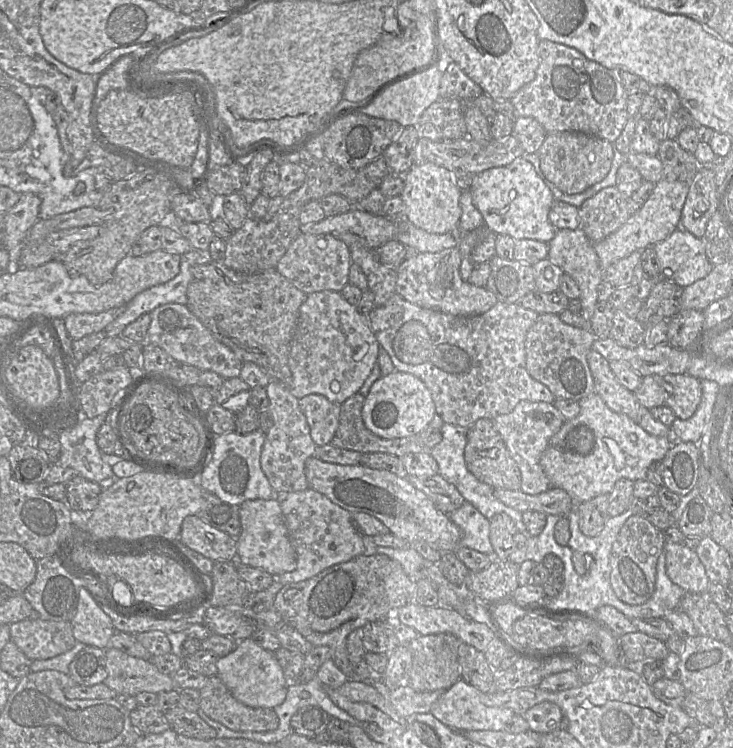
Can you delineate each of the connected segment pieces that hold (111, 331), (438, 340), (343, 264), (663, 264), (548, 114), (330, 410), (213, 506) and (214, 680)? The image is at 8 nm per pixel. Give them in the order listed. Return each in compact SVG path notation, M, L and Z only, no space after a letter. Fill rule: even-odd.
M196 249L181 255L180 270L172 280L148 288L136 295L124 306L124 311L110 323L104 332L106 337L119 337L124 329L143 314L151 313L155 308L168 304L187 304L187 287L191 280L191 267L213 261L207 252Z
M395 293L383 305L373 308L368 322L395 369L416 376L426 385L444 423L469 428L481 418L494 419L510 413L520 401L554 404L556 398L549 388L531 377L526 367L525 339L538 316L518 302L500 301L481 315L455 316L419 307Z
M300 233L290 244L276 270L305 294L330 290L341 292L349 282L350 248L331 234Z
M679 227L665 240L653 245L660 268L660 279L684 288L706 277L714 268L705 253L702 239Z
M541 40L538 45L539 66L535 78L524 85L512 98L516 117L536 119L548 134L573 131L593 135L611 143L620 136L627 120L628 91L620 80L618 72L588 59L577 49L553 42Z
M309 394L299 399L299 407L307 419L312 440L317 446L331 443L339 425L340 405L320 394Z
M203 491L203 508L196 516L235 539L240 536L240 506L227 503L210 492Z
M218 675L208 677L200 693L200 709L211 719L225 727L241 732L270 732L277 729L279 719L273 708L253 708L239 702Z

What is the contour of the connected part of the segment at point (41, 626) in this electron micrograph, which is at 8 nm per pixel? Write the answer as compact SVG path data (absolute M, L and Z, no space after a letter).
M34 616L9 626L11 641L31 661L55 657L77 643L69 621L48 621Z

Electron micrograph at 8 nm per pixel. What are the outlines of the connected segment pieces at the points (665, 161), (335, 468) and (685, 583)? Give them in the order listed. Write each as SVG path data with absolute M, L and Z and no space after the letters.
M677 140L661 141L657 156L663 165L663 179L690 183L694 180L700 164L694 154L684 150Z
M315 456L305 462L309 487L322 493L350 513L365 512L383 522L390 532L408 543L426 542L441 553L455 552L461 540L460 528L449 515L436 509L432 501L406 477L367 466L329 463Z
M665 542L666 573L686 593L706 593L711 581L695 550L679 543Z

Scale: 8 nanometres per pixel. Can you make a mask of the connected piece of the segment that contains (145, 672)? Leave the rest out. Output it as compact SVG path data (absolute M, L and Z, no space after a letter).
M116 648L105 649L105 685L118 695L169 692L176 689L170 675L161 673L149 660L130 656Z

